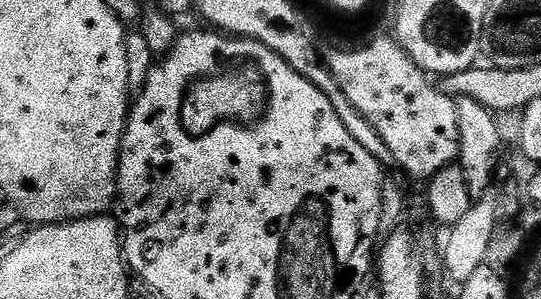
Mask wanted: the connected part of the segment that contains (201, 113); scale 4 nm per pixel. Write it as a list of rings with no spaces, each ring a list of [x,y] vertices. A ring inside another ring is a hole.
[[[253,68],[239,72],[224,72],[211,77],[202,77],[186,89],[185,100],[181,106],[181,123],[195,132],[208,131],[214,120],[238,120],[251,124],[264,115],[267,106],[267,85],[260,73]]]

